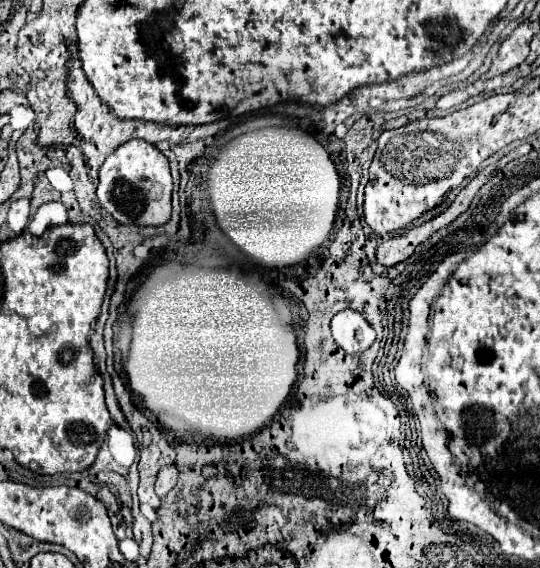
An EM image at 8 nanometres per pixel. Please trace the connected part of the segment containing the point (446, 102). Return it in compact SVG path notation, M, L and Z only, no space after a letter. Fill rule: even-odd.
M456 89L456 91L450 91L444 97L440 97L438 103L436 103L436 107L438 109L454 109L460 103L464 103L466 99L468 99L468 89Z

